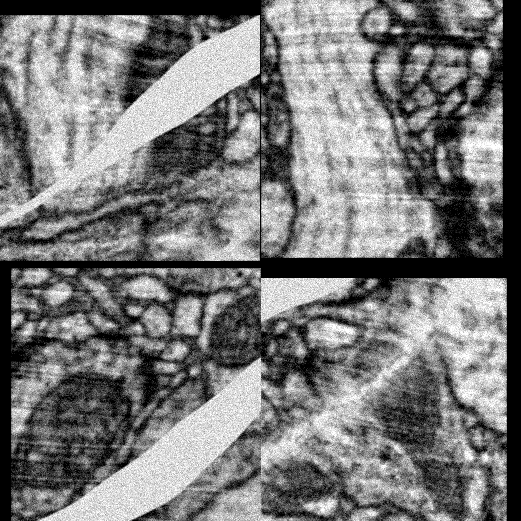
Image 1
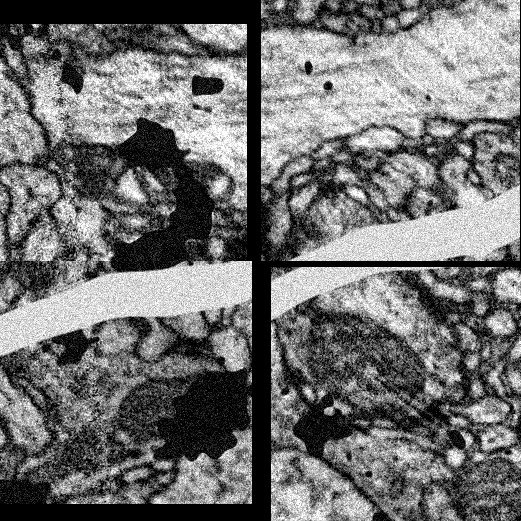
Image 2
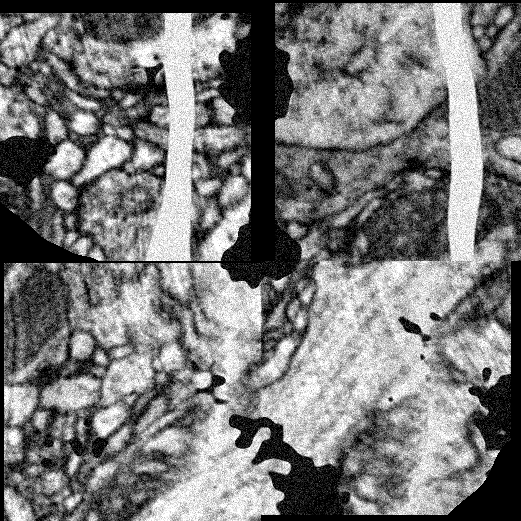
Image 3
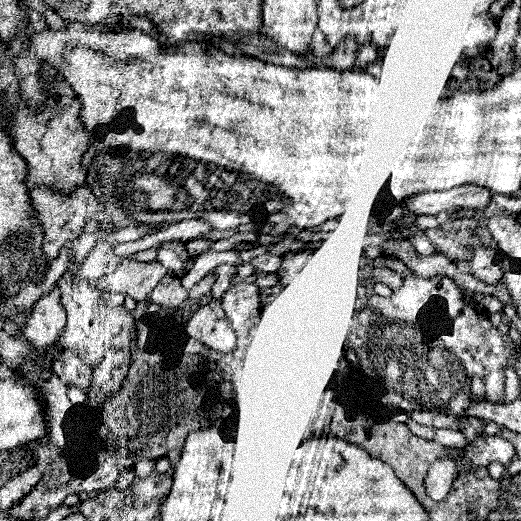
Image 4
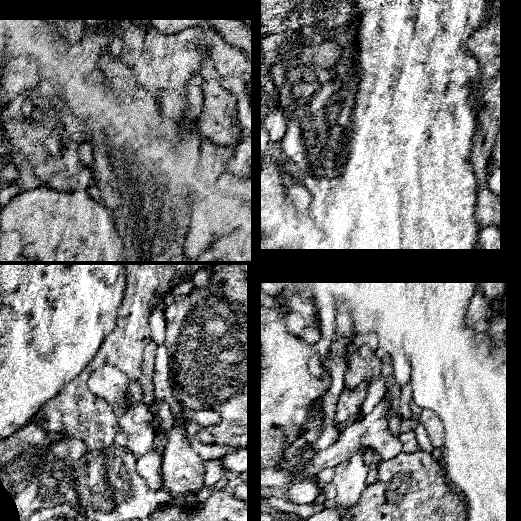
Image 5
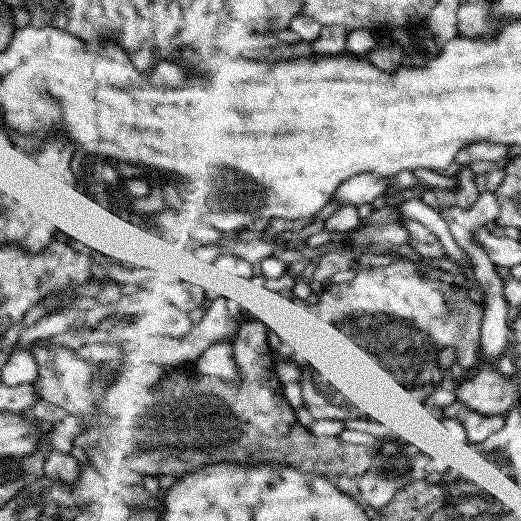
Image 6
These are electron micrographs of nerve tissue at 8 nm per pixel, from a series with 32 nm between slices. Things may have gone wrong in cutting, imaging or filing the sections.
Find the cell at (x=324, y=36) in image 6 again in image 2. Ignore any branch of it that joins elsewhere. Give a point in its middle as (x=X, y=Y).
(x=308, y=4)

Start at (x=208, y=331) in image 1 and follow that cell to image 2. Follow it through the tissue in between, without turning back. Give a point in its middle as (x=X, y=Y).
(x=497, y=489)

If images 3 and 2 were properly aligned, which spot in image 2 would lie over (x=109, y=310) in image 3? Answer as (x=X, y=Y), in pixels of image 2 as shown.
(x=99, y=357)

